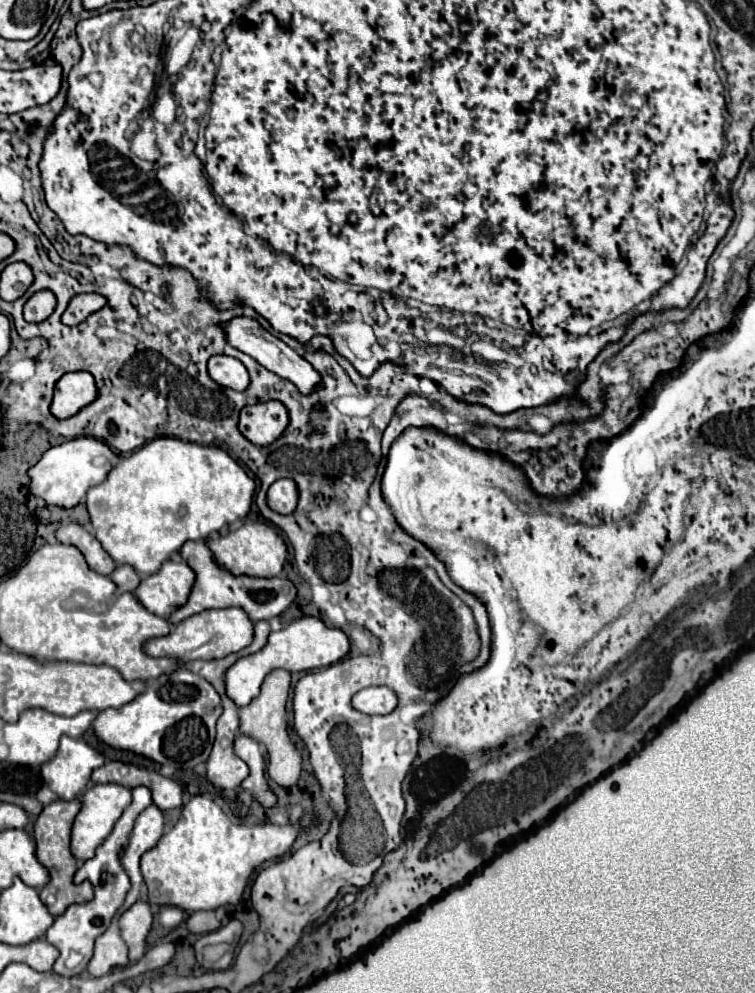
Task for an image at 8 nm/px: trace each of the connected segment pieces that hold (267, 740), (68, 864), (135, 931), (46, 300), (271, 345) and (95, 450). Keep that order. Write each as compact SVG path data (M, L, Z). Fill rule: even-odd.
M275 669L265 677L265 681L261 685L261 693L249 705L239 709L239 733L249 735L251 739L261 741L267 747L267 755L269 755L267 773L277 785L281 785L285 789L297 783L299 769L301 769L301 755L293 747L289 733L287 733L285 703L287 703L289 685L291 685L291 675L285 669Z
M73 799L73 801L55 801L47 807L43 807L41 815L37 817L35 823L35 831L33 831L33 839L35 839L35 855L37 861L49 871L49 883L41 889L41 901L45 903L45 907L49 909L51 915L59 917L67 911L69 905L73 903L85 903L85 899L77 893L77 887L73 885L73 875L77 871L77 861L71 855L69 849L69 839L71 839L71 827L73 827L73 817L79 813L81 809L81 801Z
M133 903L119 919L121 937L129 947L129 965L135 965L145 953L145 937L151 929L151 907L149 903Z
M37 291L27 299L23 307L23 317L29 323L41 323L53 313L53 307L55 307L55 295L51 291Z
M233 317L225 323L221 323L221 329L223 329L223 335L227 339L229 345L233 345L235 349L251 355L253 359L257 359L263 367L267 367L269 371L281 375L283 379L289 379L291 383L295 383L295 387L299 391L313 391L313 387L317 385L317 371L313 371L311 363L307 363L299 353L295 353L287 343L283 343L279 337L271 335L267 329L263 329L259 325L257 319L251 319L251 317Z
M77 437L47 449L41 459L27 471L29 475L29 493L45 499L49 505L57 507L75 507L85 501L87 489L105 481L105 475L111 471L109 459L113 451L93 437Z

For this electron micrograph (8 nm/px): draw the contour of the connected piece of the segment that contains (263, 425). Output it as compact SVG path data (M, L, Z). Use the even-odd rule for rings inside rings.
M277 401L245 405L239 413L239 431L253 445L271 445L285 431L287 423L289 415L285 405Z

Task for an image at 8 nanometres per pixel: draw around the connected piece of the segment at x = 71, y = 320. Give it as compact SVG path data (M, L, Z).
M79 293L69 301L65 313L61 315L61 323L69 325L69 327L79 325L93 311L99 311L103 305L105 305L105 297L101 297L97 293Z

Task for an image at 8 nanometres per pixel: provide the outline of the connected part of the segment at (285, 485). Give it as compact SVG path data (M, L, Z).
M277 479L267 491L267 505L281 515L293 513L293 507L297 507L297 485L293 479Z

